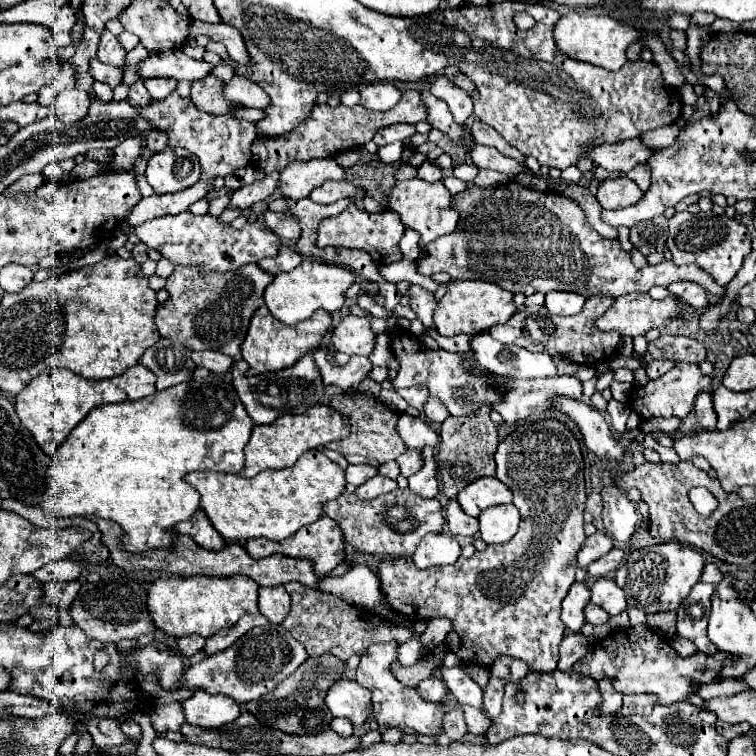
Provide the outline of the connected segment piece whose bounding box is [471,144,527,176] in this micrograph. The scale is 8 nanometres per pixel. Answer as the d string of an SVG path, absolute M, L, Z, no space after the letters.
M477 144L473 150L471 150L471 160L477 168L491 168L491 170L497 170L497 172L503 172L507 176L517 176L517 174L523 174L527 172L527 166L503 156L501 152L497 152L495 148L489 148L489 146L481 146Z

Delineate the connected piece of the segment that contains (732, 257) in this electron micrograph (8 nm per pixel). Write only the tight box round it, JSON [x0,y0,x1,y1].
[667,210,751,286]

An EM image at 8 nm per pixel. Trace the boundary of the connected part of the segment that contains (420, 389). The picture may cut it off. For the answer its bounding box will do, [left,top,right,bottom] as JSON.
[397,384,429,410]

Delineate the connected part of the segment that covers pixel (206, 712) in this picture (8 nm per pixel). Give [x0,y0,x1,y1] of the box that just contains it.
[183,692,239,728]

